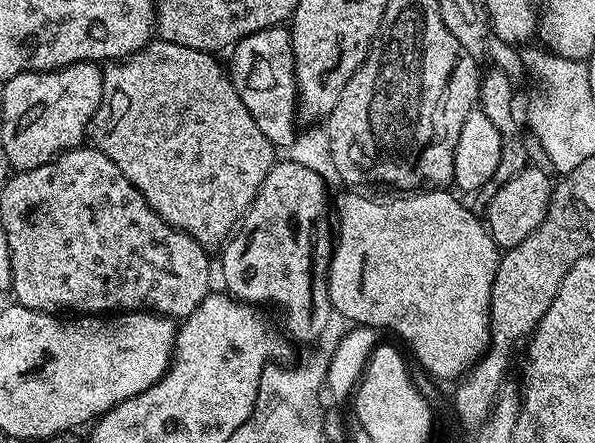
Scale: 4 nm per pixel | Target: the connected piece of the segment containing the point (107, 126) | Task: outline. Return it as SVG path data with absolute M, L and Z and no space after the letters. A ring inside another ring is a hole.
M150 39L132 57L106 64L103 95L87 134L92 148L119 167L121 174L172 229L191 235L206 251L216 250L229 240L275 163L275 146L259 131L227 76L226 66L217 60L214 54L195 47Z

